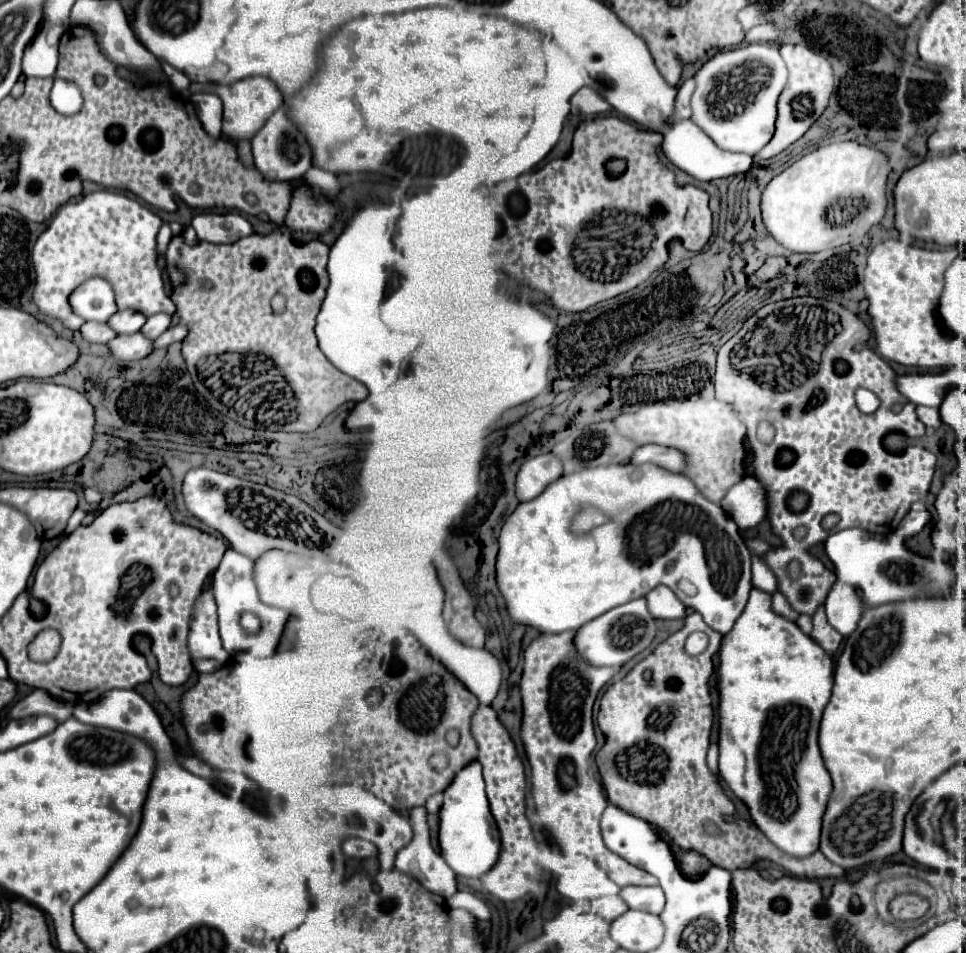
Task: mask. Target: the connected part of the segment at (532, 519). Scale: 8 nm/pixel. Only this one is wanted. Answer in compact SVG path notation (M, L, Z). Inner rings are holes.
M628 462L566 474L552 482L538 498L518 504L506 518L498 542L496 578L508 612L516 624L526 624L540 632L578 630L600 614L636 598L644 598L652 588L664 584L684 602L684 606L700 612L704 622L724 636L742 614L752 590L750 550L732 518L724 514L718 504L706 500L688 476L668 472L656 464ZM582 504L600 508L604 514L610 514L612 520L586 536L574 536L568 530L570 520ZM682 580L686 580L694 592L688 594L680 590Z

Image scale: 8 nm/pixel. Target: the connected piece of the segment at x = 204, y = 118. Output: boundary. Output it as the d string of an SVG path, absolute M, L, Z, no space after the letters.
M190 96L194 102L198 113L198 119L202 122L204 130L210 136L220 136L222 134L222 102L218 96Z

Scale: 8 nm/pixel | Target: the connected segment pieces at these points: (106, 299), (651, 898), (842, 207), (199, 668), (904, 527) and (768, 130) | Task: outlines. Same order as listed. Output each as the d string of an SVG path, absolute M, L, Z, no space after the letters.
M100 276L88 278L84 284L80 284L72 292L70 304L72 310L86 320L106 322L114 312L118 312L112 284Z
M628 886L620 890L620 898L634 910L660 914L664 910L666 898L660 886Z
M836 142L814 150L778 174L762 194L762 218L770 234L788 250L822 252L864 236L886 214L886 180L890 164L880 150L858 142Z
M196 660L194 668L196 668L196 672L202 672L202 674L212 674L212 672L220 670L220 668L222 668L222 664L220 664L220 662L216 662L216 660Z
M924 510L924 512L908 512L906 516L904 516L904 520L900 522L900 526L896 528L896 534L900 536L900 538L904 538L904 540L908 540L908 538L912 538L912 536L916 536L922 528L924 528L924 524L930 520L930 514Z
M750 44L734 50L730 56L714 56L694 78L698 88L692 96L692 120L720 148L754 156L772 140L776 130L776 100L788 82L788 68L778 44Z

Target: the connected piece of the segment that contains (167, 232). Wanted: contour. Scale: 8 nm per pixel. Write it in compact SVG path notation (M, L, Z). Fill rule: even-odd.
M164 222L164 224L162 224L162 228L160 228L160 232L158 232L158 254L164 254L164 252L166 252L166 246L168 246L170 238L172 238L170 224L168 224L168 222Z

